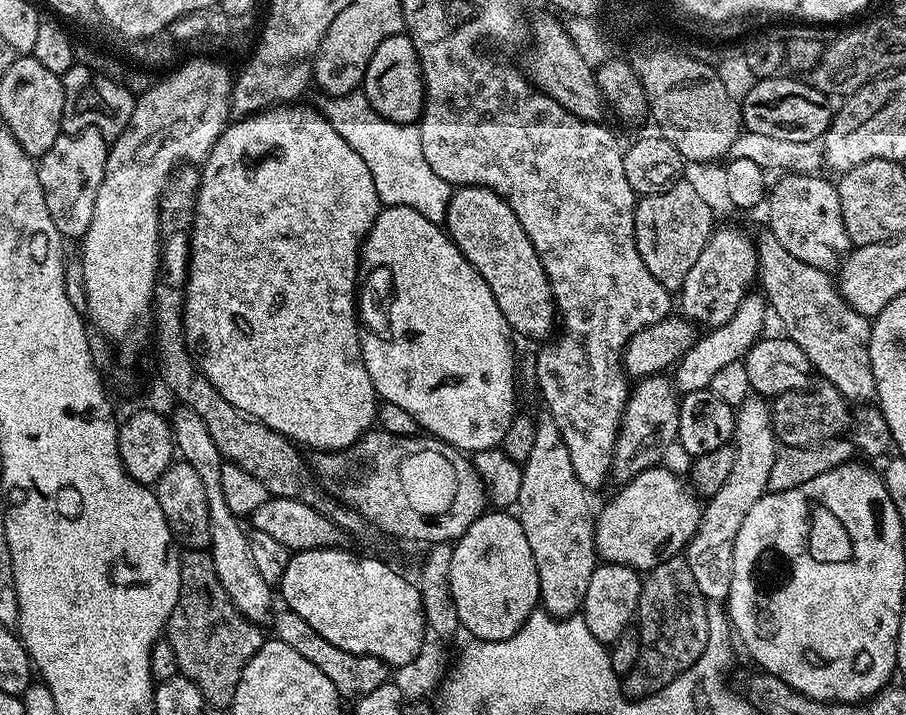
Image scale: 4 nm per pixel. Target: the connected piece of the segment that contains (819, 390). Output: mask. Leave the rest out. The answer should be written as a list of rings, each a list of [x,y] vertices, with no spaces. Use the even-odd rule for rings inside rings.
[[[820,382],[811,390],[802,392],[787,392],[781,396],[775,397],[770,404],[772,410],[772,429],[776,432],[777,441],[786,448],[805,448],[815,444],[835,441],[836,436],[840,436],[849,431],[853,426],[853,409],[849,401],[846,400],[832,384]]]

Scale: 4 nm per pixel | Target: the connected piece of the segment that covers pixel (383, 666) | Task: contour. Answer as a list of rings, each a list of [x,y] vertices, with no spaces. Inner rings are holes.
[[[287,610],[279,612],[277,611],[274,616],[274,621],[276,620],[275,639],[286,642],[286,646],[290,646],[290,650],[302,654],[302,658],[306,658],[306,662],[318,666],[318,670],[322,670],[322,674],[326,674],[326,678],[330,678],[330,682],[334,682],[341,697],[359,698],[370,694],[370,690],[378,690],[378,686],[389,683],[390,666],[386,662],[382,662],[382,658],[374,658],[370,654],[350,654],[350,650],[342,650],[338,646],[326,642],[326,638],[322,638],[322,634],[318,634],[314,630],[314,626],[310,626],[310,622],[306,622],[306,618],[302,618],[297,612]]]

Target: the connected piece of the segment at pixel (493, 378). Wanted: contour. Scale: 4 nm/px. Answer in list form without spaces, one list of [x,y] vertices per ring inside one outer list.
[[[389,204],[381,207],[362,249],[362,279],[358,284],[358,320],[362,325],[360,334],[362,358],[370,374],[370,382],[374,382],[374,390],[381,401],[394,402],[397,406],[402,406],[402,410],[407,410],[427,435],[445,440],[447,444],[454,445],[465,454],[475,454],[503,445],[506,430],[510,430],[510,422],[518,415],[516,352],[512,349],[514,333],[508,327],[506,318],[502,318],[502,310],[498,310],[498,302],[494,302],[494,294],[490,294],[490,286],[486,286],[482,274],[478,274],[478,270],[470,266],[470,262],[458,250],[458,246],[441,225],[430,222],[430,218],[418,214],[418,210],[410,206]]]

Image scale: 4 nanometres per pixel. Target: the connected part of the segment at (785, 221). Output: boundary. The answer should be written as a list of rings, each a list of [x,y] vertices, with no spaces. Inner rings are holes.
[[[785,173],[771,187],[766,200],[767,227],[780,244],[809,266],[835,269],[851,251],[852,243],[842,219],[841,198],[835,185],[815,174]]]

